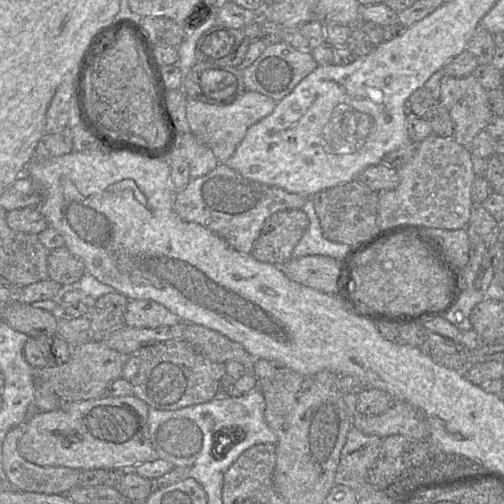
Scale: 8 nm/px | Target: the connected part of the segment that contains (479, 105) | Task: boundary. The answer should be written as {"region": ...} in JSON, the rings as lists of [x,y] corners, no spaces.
{"region":[[[444,75],[437,91],[437,101],[449,111],[454,122],[454,140],[468,148],[492,117],[487,90],[472,75],[456,78]]]}

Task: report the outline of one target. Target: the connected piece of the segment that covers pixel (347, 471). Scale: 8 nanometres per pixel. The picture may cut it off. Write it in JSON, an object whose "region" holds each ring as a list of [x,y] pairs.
{"region":[[[352,426],[340,453],[335,484],[351,489],[362,487],[367,482],[368,467],[379,457],[383,457],[382,439],[363,434]]]}

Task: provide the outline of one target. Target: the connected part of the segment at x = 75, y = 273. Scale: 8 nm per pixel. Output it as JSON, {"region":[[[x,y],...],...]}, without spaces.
{"region":[[[65,246],[50,251],[47,267],[49,279],[60,283],[64,288],[75,286],[86,271],[83,261]]]}

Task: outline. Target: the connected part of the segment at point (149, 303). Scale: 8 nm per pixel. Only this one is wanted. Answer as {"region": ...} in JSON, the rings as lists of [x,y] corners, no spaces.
{"region":[[[129,300],[124,314],[124,325],[133,328],[172,326],[180,318],[165,306],[152,300]]]}

